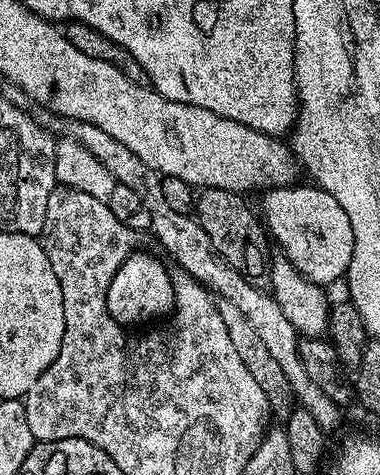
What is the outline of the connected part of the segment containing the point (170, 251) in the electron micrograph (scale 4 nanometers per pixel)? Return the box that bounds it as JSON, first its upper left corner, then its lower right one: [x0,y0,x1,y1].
[71,122,342,432]

